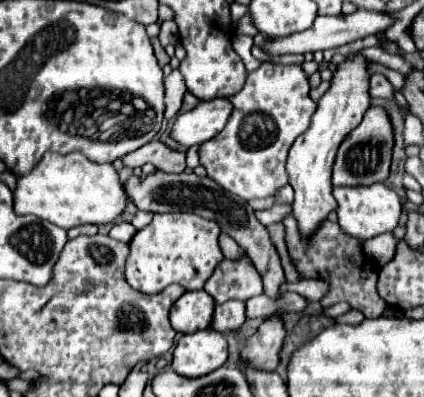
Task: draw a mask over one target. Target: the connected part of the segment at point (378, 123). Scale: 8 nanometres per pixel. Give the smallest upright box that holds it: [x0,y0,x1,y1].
[332,107,392,185]

